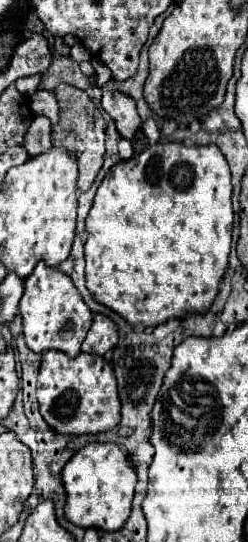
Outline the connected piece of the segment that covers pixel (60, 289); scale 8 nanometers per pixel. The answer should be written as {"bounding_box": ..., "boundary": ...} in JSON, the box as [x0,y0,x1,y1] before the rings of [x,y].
{"bounding_box":[19,261,93,357],"boundary":[[[39,261],[35,271],[25,279],[25,293],[19,303],[19,313],[23,317],[23,335],[29,349],[37,353],[59,349],[69,357],[79,355],[81,343],[93,321],[93,313],[87,309],[71,277],[67,277],[67,273],[59,271],[57,267],[45,265],[45,261]]]}

